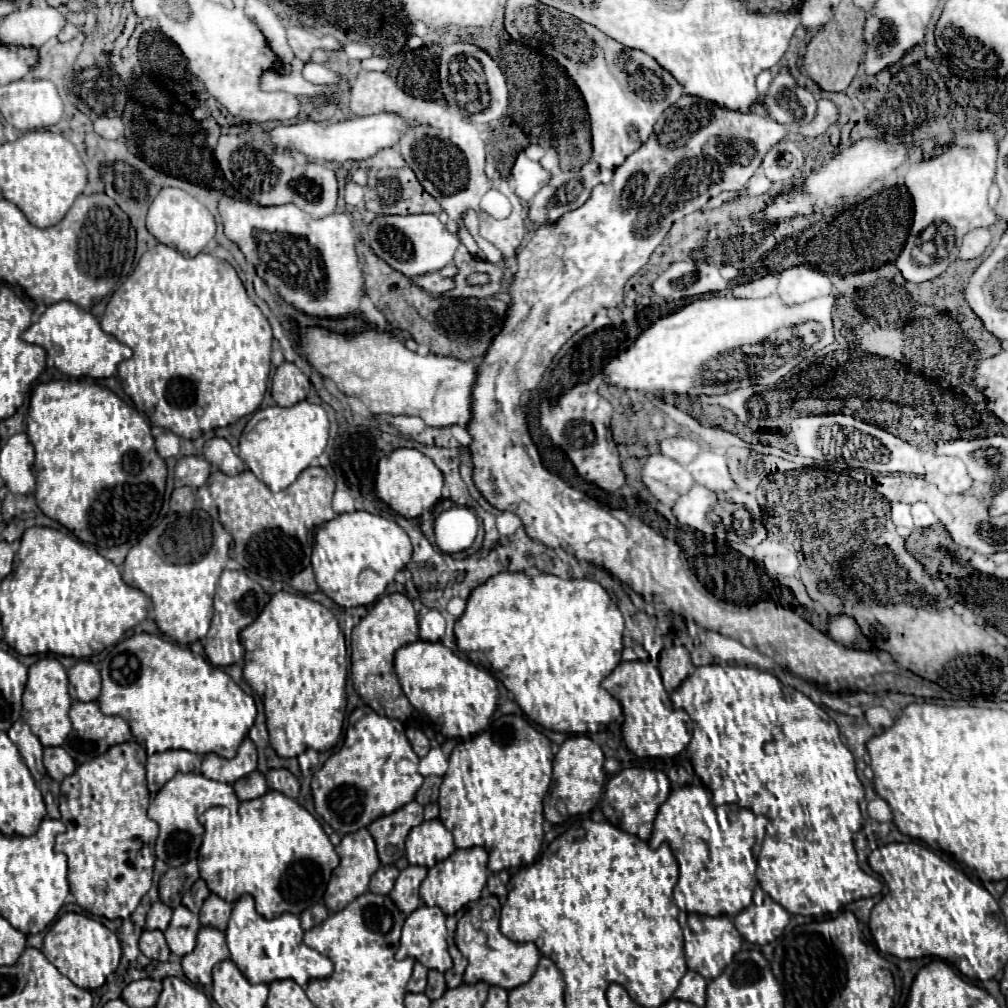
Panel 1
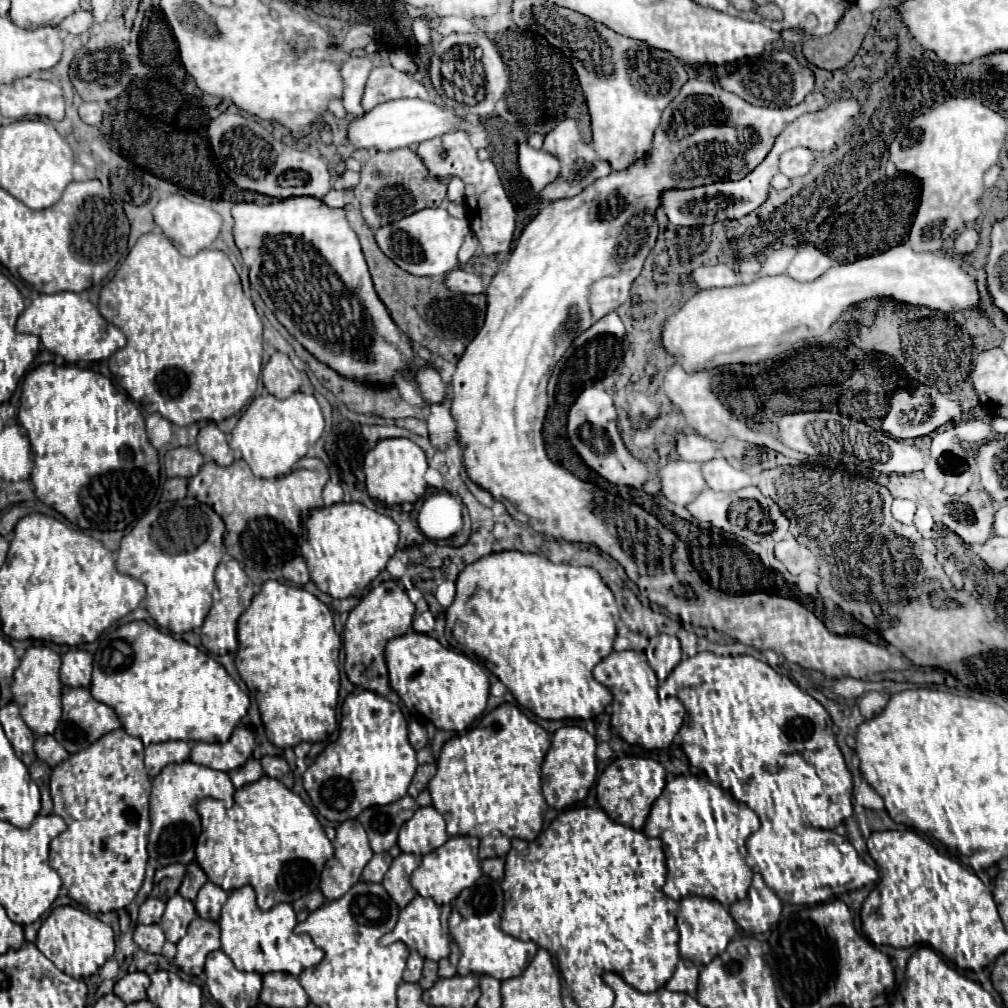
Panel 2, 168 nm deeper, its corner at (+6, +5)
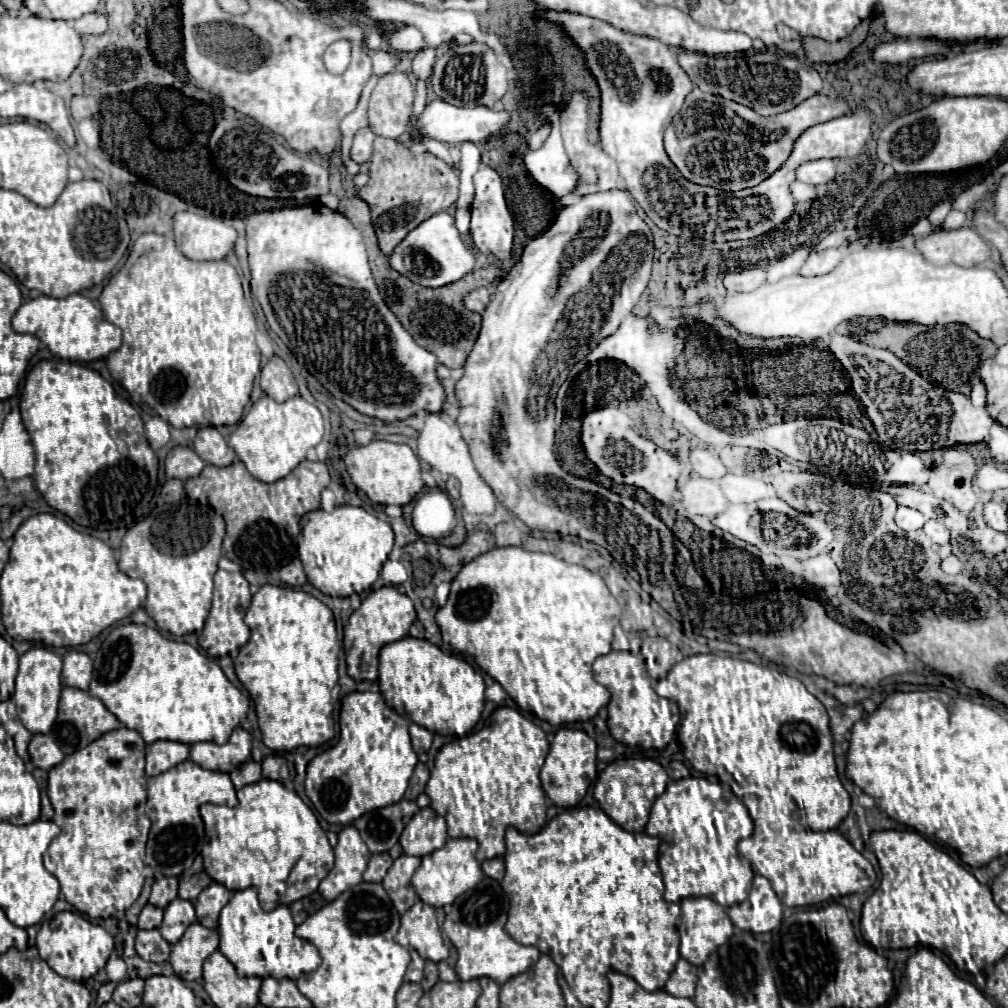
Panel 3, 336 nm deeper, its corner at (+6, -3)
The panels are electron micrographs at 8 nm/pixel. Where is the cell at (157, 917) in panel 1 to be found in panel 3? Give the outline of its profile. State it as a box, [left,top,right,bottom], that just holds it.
[139,904,163,930]

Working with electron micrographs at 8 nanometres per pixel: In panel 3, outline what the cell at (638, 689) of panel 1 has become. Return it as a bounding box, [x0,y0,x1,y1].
[593,650,681,750]

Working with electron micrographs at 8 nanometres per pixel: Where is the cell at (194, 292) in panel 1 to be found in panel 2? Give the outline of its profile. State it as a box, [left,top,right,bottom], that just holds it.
[99,232,263,426]

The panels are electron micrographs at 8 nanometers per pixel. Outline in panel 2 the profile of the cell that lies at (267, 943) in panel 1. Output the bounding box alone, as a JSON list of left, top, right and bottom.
[219,886,323,976]

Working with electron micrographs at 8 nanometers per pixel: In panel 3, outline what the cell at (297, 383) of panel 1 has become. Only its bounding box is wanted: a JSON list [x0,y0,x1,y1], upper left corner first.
[261,356,299,402]

